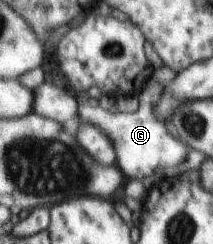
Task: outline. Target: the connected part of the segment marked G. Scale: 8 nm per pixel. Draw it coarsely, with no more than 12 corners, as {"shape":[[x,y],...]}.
{"shape":[[78,95],[78,123],[104,131],[129,180],[172,169],[190,148],[168,133],[152,101],[119,113]]}

